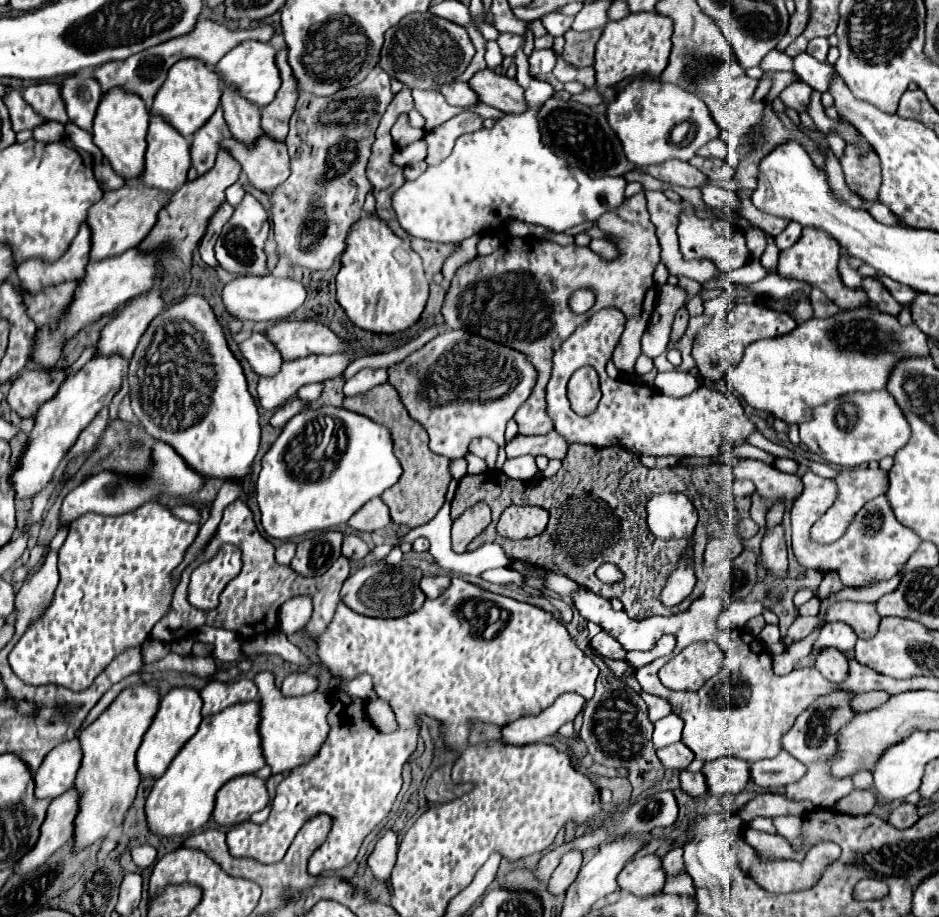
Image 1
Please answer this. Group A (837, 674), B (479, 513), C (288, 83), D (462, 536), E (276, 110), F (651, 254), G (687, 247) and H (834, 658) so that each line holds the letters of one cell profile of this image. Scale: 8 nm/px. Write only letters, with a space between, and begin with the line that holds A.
A H
B D
C E
F
G

